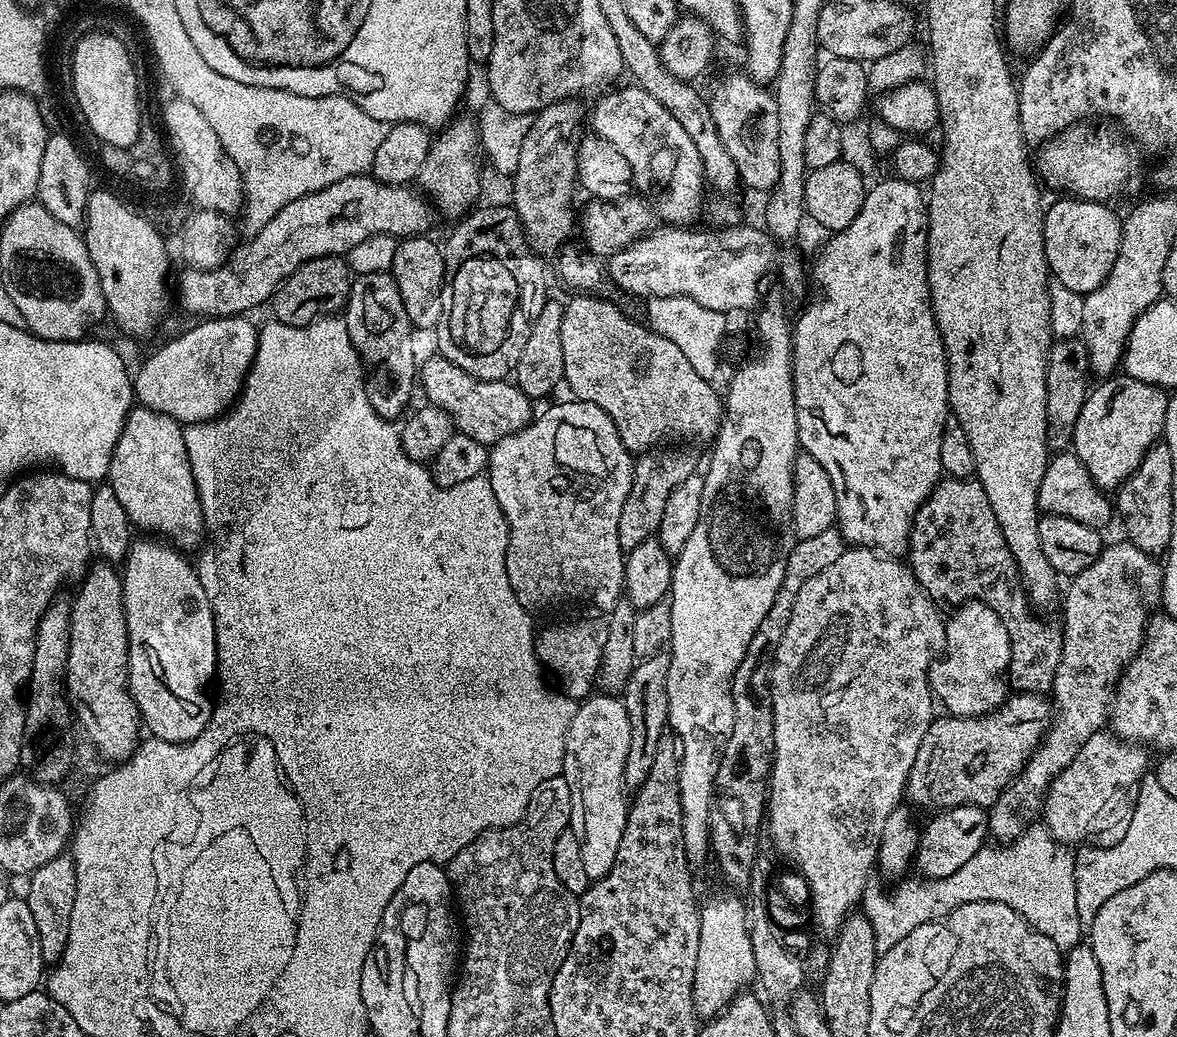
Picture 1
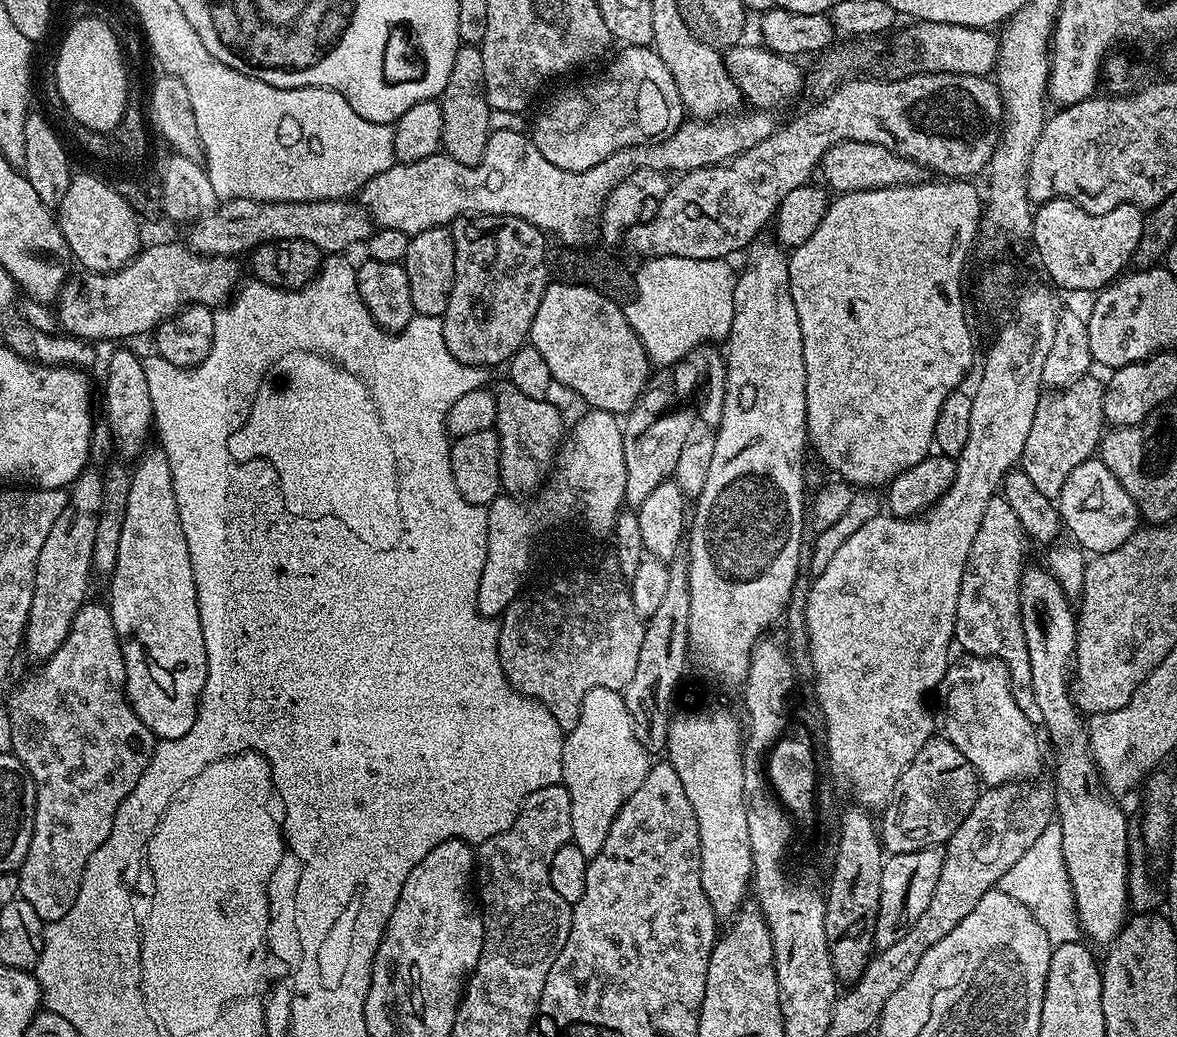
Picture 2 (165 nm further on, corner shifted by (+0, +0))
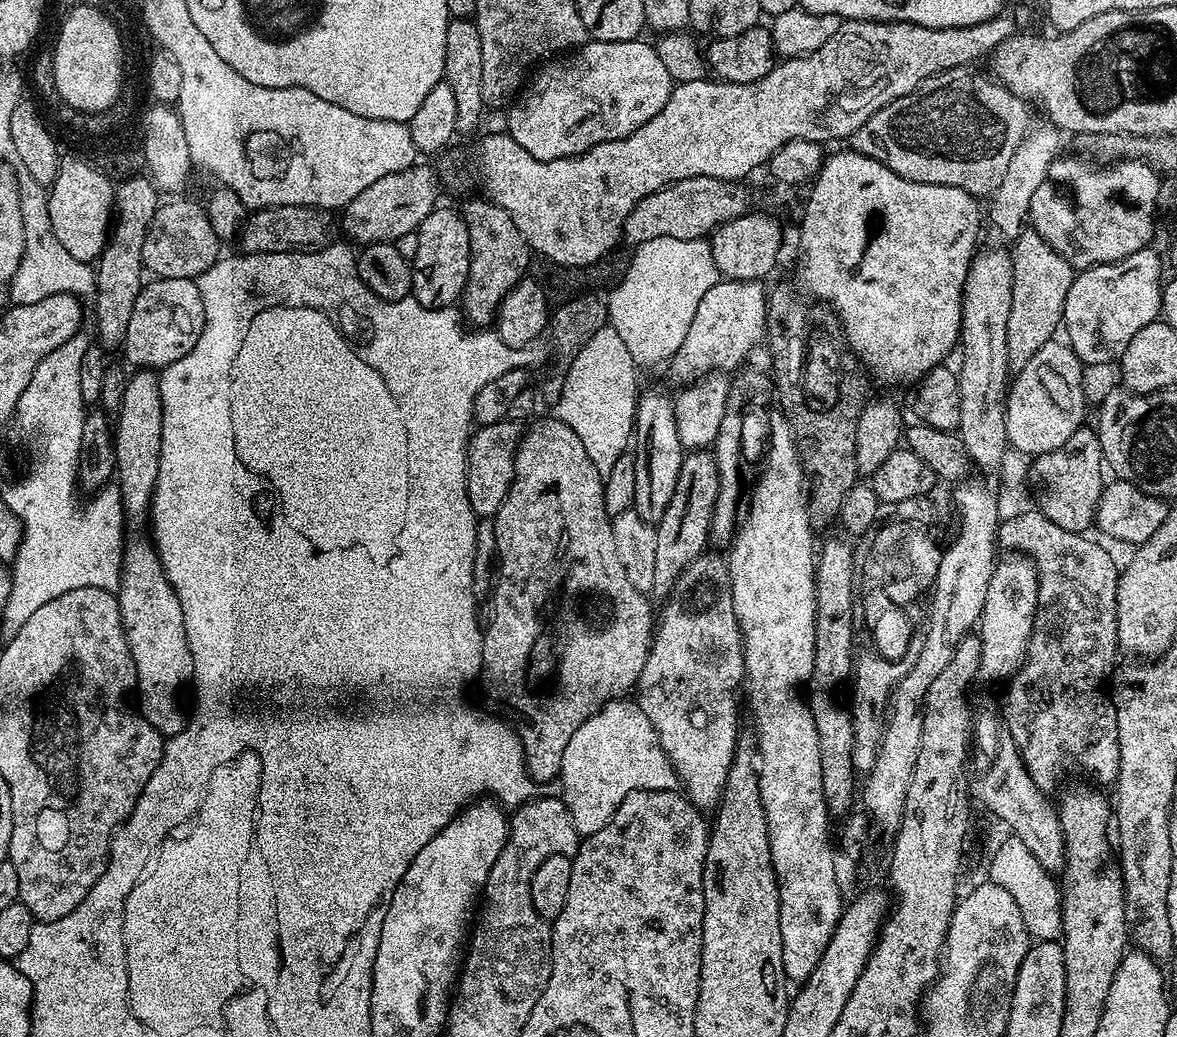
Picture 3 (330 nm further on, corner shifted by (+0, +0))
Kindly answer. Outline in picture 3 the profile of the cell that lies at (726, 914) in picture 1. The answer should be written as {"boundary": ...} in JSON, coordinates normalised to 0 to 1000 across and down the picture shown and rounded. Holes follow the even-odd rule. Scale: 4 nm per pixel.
{"boundary":[[[596,534],[591,540],[587,540],[585,547],[578,556],[574,558],[574,564],[572,565],[570,571],[568,572],[563,580],[564,587],[560,587],[559,601],[556,606],[554,615],[554,624],[551,626],[551,634],[549,635],[549,642],[545,642],[545,650],[542,659],[542,678],[544,684],[549,689],[549,692],[552,692],[552,696],[556,700],[556,704],[561,712],[561,718],[564,720],[568,726],[568,732],[571,734],[572,741],[574,742],[574,747],[582,756],[584,767],[589,775],[596,781],[604,780],[606,777],[611,776],[612,770],[615,766],[615,755],[619,749],[619,743],[622,739],[622,732],[625,727],[625,711],[630,705],[630,699],[625,695],[625,675],[622,670],[625,667],[625,662],[633,659],[632,654],[632,615],[629,612],[629,598],[625,594],[625,584],[622,580],[622,564],[620,562],[620,553],[616,537],[602,536],[602,534]]]}

